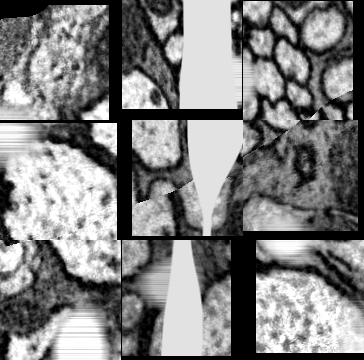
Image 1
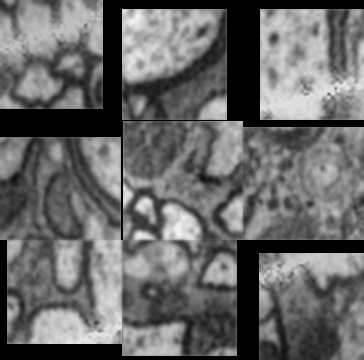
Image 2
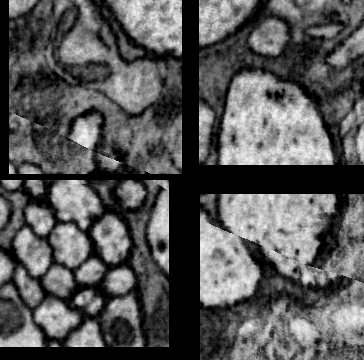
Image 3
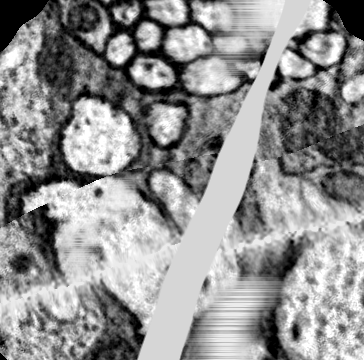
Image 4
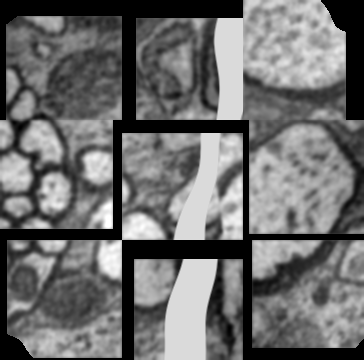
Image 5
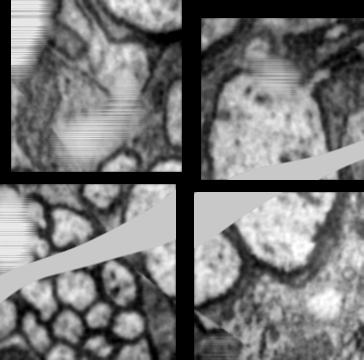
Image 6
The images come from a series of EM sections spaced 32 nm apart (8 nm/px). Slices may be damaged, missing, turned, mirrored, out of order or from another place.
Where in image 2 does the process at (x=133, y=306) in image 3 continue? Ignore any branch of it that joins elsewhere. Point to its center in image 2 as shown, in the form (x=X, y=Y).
(x=265, y=358)

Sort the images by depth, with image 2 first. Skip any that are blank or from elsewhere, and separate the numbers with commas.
2, 4, 6, 5, 1, 3

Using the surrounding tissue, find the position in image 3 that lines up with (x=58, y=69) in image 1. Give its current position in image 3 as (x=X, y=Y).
(x=259, y=343)

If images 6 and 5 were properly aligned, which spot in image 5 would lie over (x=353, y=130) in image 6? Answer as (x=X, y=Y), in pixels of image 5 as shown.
(x=363, y=226)

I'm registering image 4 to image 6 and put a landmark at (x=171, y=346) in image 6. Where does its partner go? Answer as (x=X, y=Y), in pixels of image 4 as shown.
(x=80, y=66)

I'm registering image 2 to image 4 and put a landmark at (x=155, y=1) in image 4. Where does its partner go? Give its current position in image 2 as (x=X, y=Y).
(x=47, y=53)

